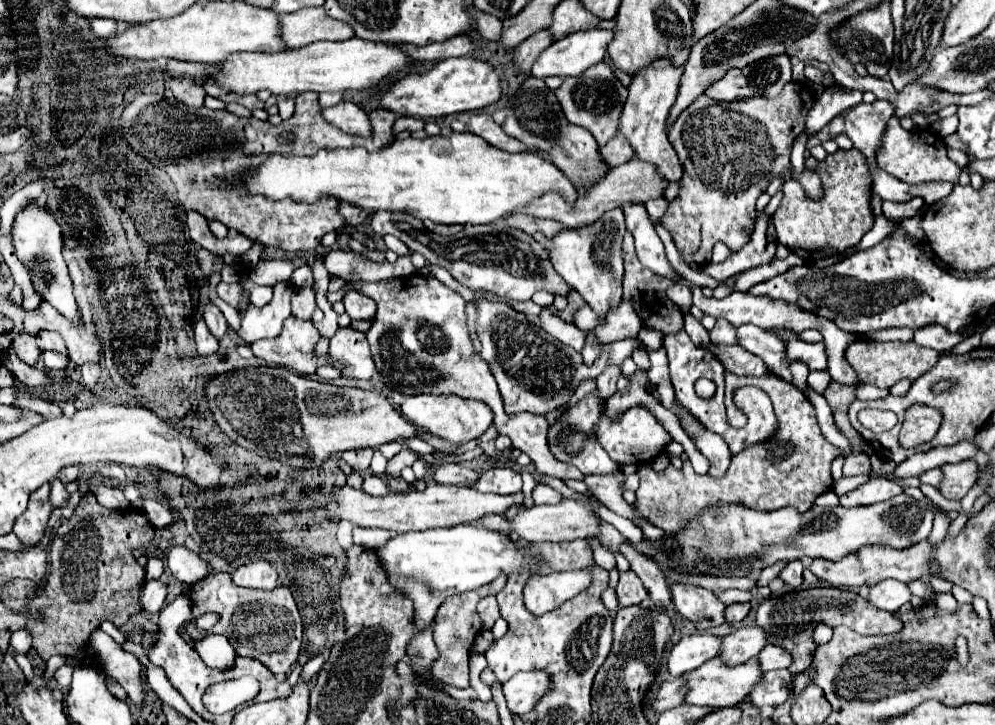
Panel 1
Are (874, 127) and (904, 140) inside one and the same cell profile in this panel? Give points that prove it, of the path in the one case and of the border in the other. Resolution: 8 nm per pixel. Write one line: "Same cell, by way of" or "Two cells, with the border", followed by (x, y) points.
Two cells, with the border (877, 166), (876, 153), (877, 150), (880, 148), (882, 135), (886, 130), (888, 121), (894, 116)

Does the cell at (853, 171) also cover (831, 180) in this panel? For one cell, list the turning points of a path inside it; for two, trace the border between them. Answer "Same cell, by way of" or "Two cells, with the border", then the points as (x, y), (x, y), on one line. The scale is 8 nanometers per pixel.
Same cell, by way of (842, 175)

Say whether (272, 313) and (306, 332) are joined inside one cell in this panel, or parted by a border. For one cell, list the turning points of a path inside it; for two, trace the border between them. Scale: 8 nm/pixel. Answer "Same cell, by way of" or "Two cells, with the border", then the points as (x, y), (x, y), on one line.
Two cells, with the border (250, 345), (262, 339), (278, 337), (278, 335), (282, 333), (284, 323), (292, 316)

